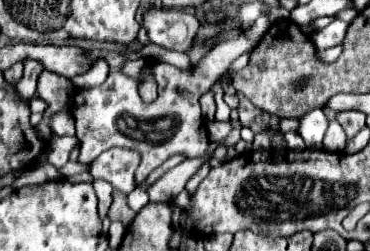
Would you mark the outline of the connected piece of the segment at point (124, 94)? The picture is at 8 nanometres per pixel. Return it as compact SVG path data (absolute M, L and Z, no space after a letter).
M242 35L238 39L218 43L188 69L178 69L168 63L154 63L150 69L158 83L158 97L152 103L144 103L136 89L138 81L120 71L124 63L120 53L88 51L88 55L94 55L94 59L104 57L110 63L110 75L100 87L82 89L74 95L72 115L76 119L76 137L80 141L80 163L94 161L110 147L136 149L142 155L140 167L136 169L136 185L140 185L156 167L174 155L184 155L188 159L206 157L210 139L200 113L198 97L210 91L210 87L228 71L230 63L250 47L252 43Z

